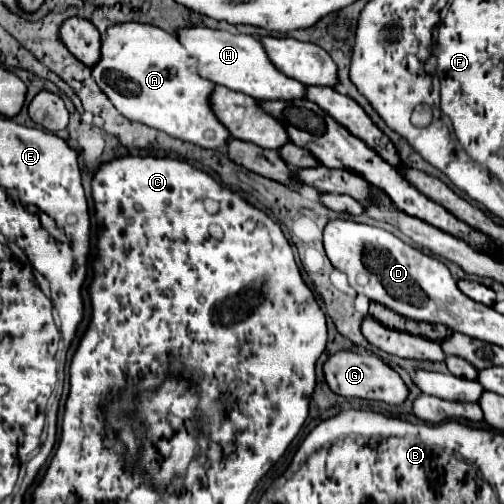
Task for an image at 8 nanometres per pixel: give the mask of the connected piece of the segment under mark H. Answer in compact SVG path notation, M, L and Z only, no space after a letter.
M188 27L180 29L178 41L182 47L188 51L190 57L196 59L196 69L202 77L224 85L232 91L246 93L258 101L262 99L306 99L306 87L292 79L286 77L266 55L264 45L260 39L254 39L250 35L232 35L228 31L212 31L208 27Z

